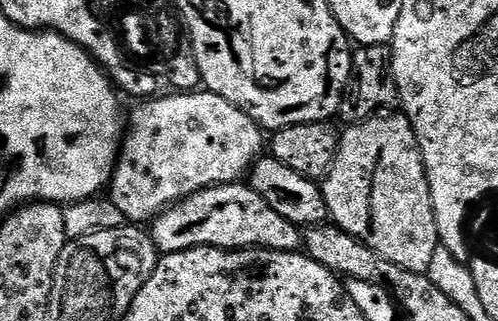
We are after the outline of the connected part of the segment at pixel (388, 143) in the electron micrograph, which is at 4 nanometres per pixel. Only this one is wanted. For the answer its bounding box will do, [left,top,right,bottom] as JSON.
[320,115,439,274]

